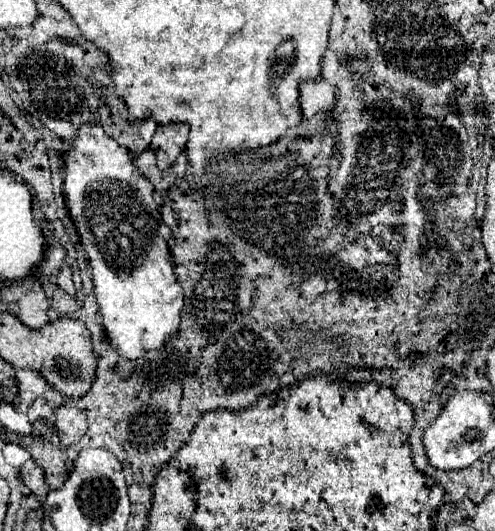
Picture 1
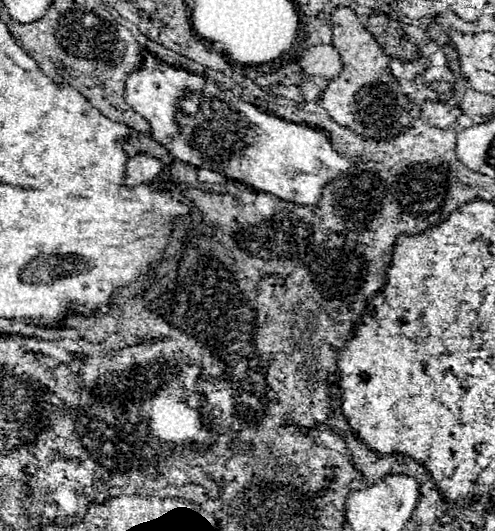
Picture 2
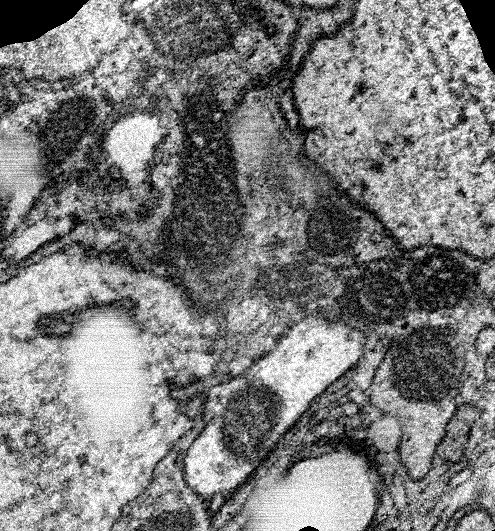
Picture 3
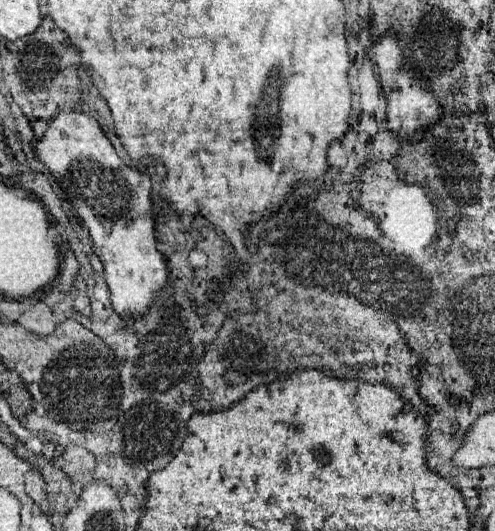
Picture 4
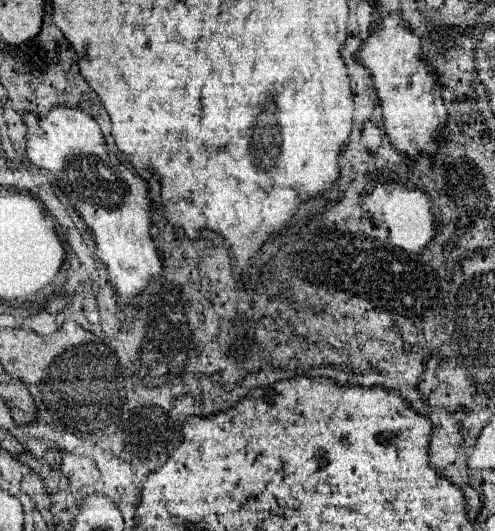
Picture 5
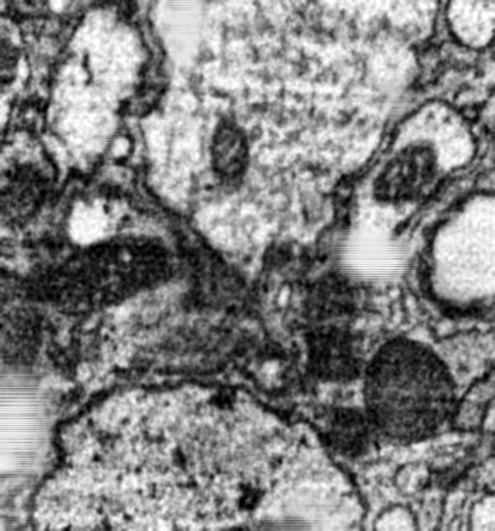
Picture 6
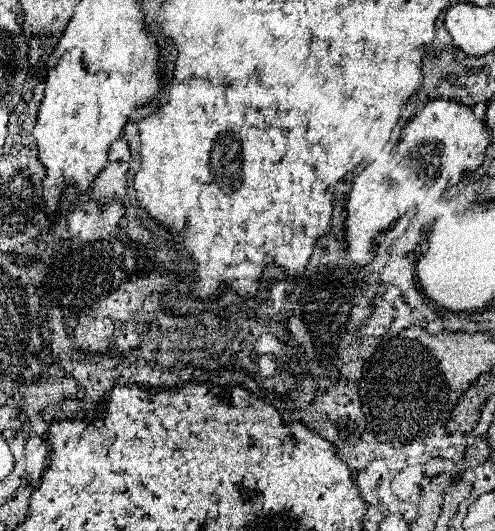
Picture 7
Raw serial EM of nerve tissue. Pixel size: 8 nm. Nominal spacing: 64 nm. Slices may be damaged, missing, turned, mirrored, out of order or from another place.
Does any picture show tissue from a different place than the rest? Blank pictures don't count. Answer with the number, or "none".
none

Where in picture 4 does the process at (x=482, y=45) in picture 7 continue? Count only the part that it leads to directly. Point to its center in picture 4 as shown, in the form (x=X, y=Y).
(x=14, y=15)

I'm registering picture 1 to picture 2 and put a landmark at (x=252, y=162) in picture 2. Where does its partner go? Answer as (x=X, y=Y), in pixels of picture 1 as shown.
(x=144, y=257)

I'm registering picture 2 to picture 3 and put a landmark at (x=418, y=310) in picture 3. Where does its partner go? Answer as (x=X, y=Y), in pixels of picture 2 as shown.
(x=394, y=170)

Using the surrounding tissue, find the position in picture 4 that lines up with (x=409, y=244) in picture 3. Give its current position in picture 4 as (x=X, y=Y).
(x=197, y=420)

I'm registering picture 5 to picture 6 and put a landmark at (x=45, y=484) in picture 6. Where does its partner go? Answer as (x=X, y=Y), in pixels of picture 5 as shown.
(x=449, y=484)

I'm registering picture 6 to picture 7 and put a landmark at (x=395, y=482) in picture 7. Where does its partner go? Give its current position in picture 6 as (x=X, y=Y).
(x=399, y=485)

